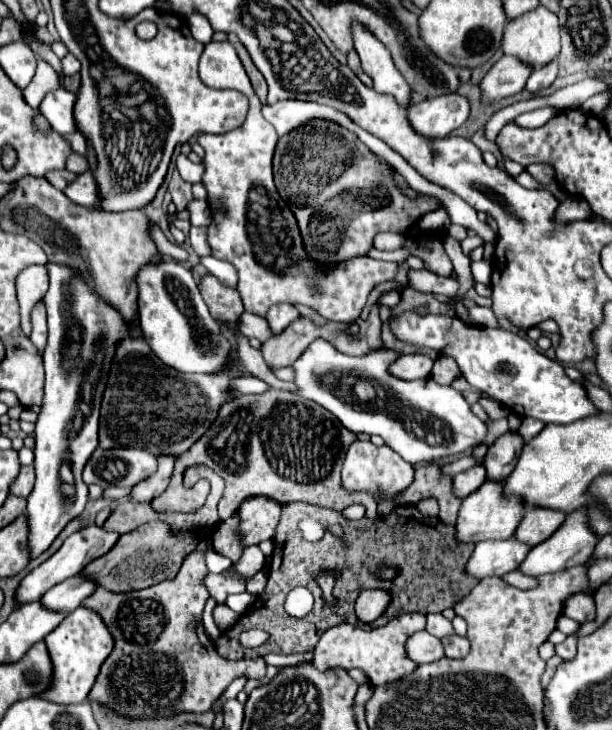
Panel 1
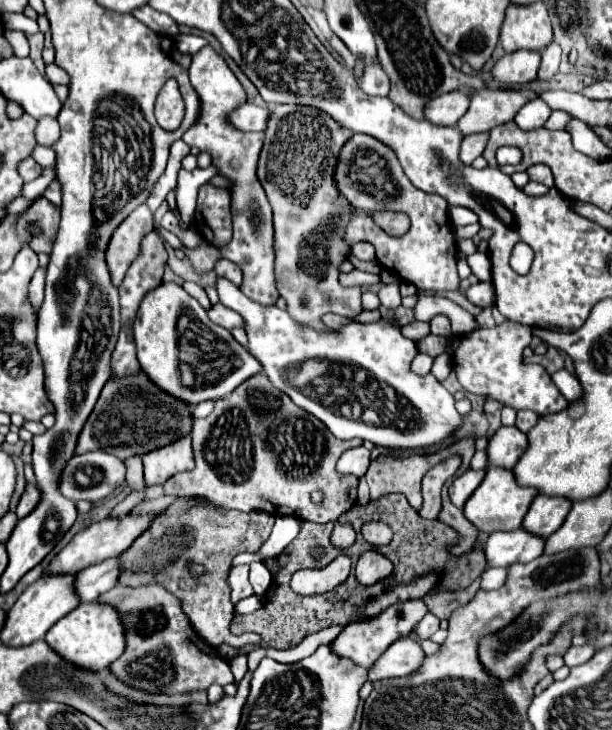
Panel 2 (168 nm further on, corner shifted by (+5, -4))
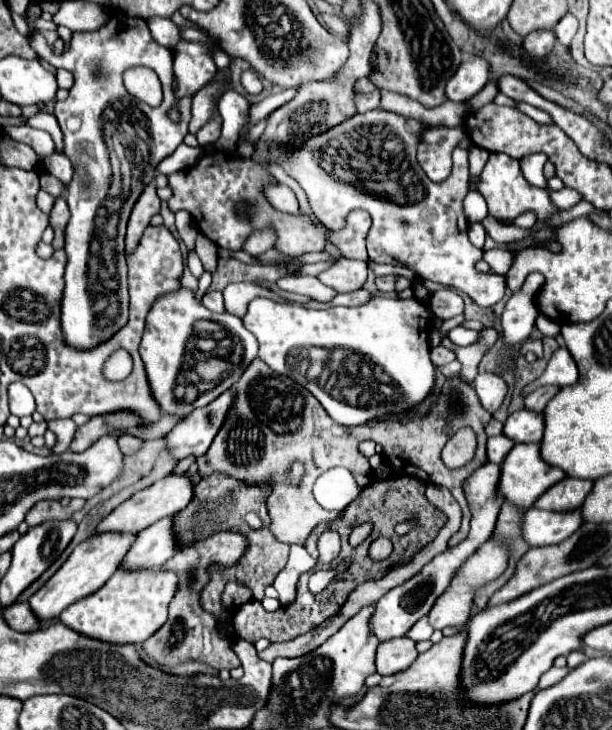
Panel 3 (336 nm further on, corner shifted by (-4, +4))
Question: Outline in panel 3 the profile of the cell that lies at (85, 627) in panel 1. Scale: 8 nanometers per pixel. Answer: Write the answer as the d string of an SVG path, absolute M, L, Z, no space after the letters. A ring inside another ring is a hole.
M117 571L97 593L69 605L59 621L77 633L85 633L97 641L113 641L113 645L141 645L147 637L151 637L165 621L167 621L167 605L177 591L177 575L167 571Z

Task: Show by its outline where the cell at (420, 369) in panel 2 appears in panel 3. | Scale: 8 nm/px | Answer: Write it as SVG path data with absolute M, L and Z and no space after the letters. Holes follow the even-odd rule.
M433 347L433 349L431 349L431 361L433 361L435 367L447 365L447 363L451 363L453 359L455 359L453 351L449 351L449 349L445 349L445 347Z

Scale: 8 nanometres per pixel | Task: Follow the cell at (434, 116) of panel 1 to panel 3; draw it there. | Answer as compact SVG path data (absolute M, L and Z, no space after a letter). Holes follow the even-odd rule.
M475 57L473 61L461 63L457 73L449 79L445 97L453 103L469 103L473 95L477 95L489 79L489 65L485 59Z

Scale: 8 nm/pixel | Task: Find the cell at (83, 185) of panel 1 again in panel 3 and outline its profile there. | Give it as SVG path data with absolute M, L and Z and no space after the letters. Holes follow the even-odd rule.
M47 171L41 173L41 189L53 197L61 197L65 193L65 185L61 181L57 181L53 175L49 175Z

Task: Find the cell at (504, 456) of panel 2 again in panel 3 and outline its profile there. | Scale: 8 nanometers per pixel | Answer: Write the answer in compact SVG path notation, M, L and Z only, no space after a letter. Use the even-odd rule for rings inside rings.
M521 409L507 417L503 435L513 443L539 443L543 437L543 415Z

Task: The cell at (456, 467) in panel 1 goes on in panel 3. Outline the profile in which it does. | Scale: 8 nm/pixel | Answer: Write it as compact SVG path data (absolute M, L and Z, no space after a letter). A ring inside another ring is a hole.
M503 434L489 437L486 445L488 461L493 461L493 463L499 465L511 447L513 447L513 441L505 439Z

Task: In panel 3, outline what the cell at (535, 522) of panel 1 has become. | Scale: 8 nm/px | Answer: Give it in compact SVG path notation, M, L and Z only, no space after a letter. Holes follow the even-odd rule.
M565 477L563 481L559 481L553 487L549 487L535 501L533 507L545 509L545 511L559 511L559 513L575 511L575 509L579 509L583 505L583 501L585 501L587 493L591 491L591 487L593 487L593 481Z

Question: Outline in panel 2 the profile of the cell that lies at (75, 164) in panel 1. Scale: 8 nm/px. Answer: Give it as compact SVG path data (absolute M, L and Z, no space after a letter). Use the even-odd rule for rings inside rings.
M36 145L34 147L34 151L32 151L32 157L34 157L34 161L38 163L38 165L56 165L56 155L54 155L54 151L50 149L50 147L46 147L46 145Z

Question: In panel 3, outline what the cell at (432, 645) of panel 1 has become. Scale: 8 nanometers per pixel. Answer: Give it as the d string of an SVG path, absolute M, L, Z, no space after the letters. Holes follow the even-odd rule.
M397 637L385 641L377 649L377 673L393 675L397 671L405 671L417 659L417 643L409 637Z

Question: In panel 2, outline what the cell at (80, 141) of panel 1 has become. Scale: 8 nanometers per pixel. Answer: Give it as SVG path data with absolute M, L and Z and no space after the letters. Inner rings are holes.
M42 117L42 119L38 119L36 129L34 129L34 135L36 135L36 141L38 141L38 143L50 147L52 141L56 141L56 137L60 137L58 121L52 119L52 117Z

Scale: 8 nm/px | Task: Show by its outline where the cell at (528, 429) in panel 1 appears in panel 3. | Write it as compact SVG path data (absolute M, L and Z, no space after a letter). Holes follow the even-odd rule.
M547 385L547 387L539 387L537 391L533 391L529 397L525 397L525 409L541 413L545 409L545 405L555 397L555 393L559 391L559 387Z

